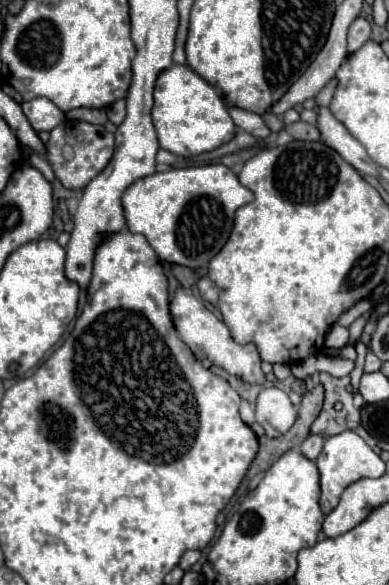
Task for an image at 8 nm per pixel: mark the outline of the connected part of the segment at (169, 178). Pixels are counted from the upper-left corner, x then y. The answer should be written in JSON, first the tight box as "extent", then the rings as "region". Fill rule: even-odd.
{"extent":[122,163,254,269],"region":[[[214,163],[184,167],[184,169],[168,169],[168,171],[138,179],[124,191],[122,207],[124,207],[124,219],[126,219],[128,231],[144,235],[162,261],[198,269],[198,267],[206,267],[210,259],[224,247],[232,231],[236,209],[250,203],[252,199],[254,199],[252,191],[240,185],[238,177],[226,165]]]}

